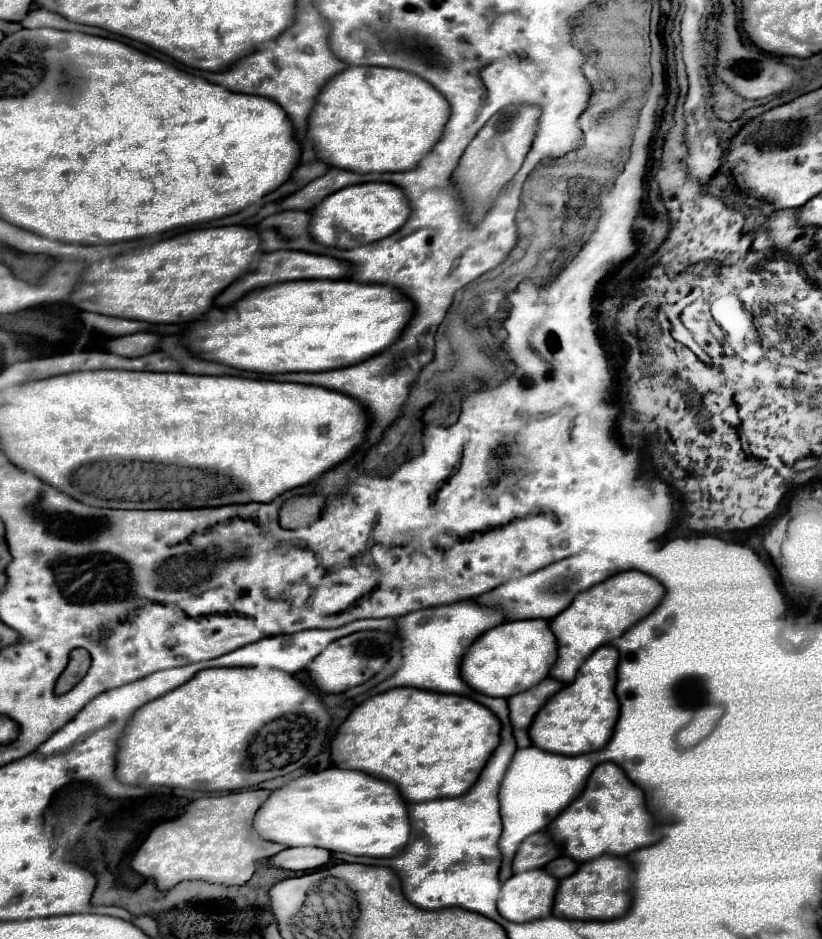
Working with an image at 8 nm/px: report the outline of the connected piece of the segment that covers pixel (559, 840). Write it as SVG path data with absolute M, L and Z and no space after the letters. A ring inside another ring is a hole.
M601 763L589 775L583 793L561 815L557 815L545 831L565 857L585 863L605 853L623 857L635 849L653 845L657 841L653 829L655 823L645 807L643 791L625 777L617 763Z

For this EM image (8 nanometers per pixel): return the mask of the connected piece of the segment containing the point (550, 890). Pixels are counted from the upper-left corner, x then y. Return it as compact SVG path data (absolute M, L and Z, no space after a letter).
M545 869L517 873L503 883L497 909L501 917L513 923L527 923L549 917L557 885L559 881L549 877Z

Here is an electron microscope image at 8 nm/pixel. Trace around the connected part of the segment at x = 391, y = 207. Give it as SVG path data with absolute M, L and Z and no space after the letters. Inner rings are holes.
M359 183L339 189L327 195L311 209L309 235L313 241L325 247L353 249L357 245L367 245L389 237L409 219L409 205L403 191L391 183Z

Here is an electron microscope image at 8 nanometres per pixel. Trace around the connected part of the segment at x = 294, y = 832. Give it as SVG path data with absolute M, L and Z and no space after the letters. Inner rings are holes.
M329 767L325 771L309 773L297 777L283 787L275 789L269 799L259 807L253 819L253 827L261 839L281 843L285 847L323 847L331 853L367 855L367 857L395 857L409 841L409 817L407 803L397 793L395 785L387 781L377 781L361 771L345 771L339 767Z

